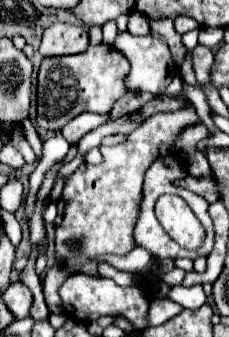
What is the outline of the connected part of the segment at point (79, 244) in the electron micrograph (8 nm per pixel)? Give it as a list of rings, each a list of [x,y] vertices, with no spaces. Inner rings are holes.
[[[190,106],[186,110],[168,112],[168,114],[154,114],[152,118],[144,120],[124,144],[118,146],[100,146],[104,162],[98,166],[82,164],[74,174],[66,178],[64,192],[58,206],[58,216],[54,220],[56,230],[56,270],[46,272],[44,280],[44,296],[46,304],[52,312],[60,308],[58,288],[64,278],[72,272],[100,276],[98,264],[102,262],[100,256],[116,254],[126,256],[134,248],[134,226],[138,220],[140,198],[142,198],[142,182],[144,172],[160,156],[160,144],[174,144],[182,128],[198,124],[198,114]]]

